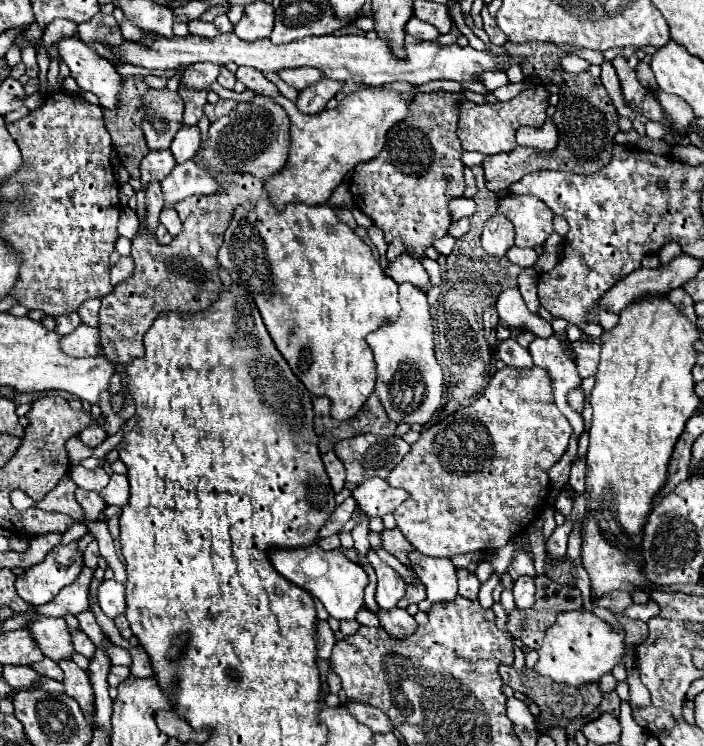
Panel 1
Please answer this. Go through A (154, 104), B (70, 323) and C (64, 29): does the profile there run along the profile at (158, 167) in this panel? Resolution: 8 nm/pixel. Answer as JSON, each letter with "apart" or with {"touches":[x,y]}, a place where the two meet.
{"A":{"touches":[159,149]},"B":"apart","C":"apart"}

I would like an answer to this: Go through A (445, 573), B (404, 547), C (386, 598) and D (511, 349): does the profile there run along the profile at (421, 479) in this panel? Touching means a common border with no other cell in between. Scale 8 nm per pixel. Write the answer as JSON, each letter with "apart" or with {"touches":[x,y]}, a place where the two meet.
{"A":{"touches":[431,556]},"B":{"touches":[406,537]},"C":"apart","D":{"touches":[519,367]}}

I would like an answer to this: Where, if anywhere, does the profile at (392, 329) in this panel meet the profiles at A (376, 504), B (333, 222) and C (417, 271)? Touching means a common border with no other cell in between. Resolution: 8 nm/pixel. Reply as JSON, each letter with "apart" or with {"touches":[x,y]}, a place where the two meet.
{"A":"apart","B":{"touches":[377,329]},"C":{"touches":[408,282]}}

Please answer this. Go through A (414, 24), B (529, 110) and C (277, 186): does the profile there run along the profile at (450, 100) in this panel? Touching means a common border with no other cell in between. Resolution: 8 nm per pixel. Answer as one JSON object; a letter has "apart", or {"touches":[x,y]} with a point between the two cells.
{"A":"apart","B":{"touches":[457,126]},"C":{"touches":[385,141]}}

